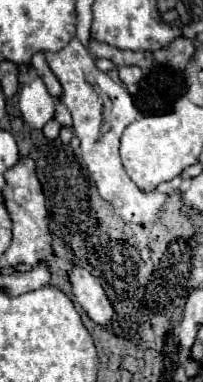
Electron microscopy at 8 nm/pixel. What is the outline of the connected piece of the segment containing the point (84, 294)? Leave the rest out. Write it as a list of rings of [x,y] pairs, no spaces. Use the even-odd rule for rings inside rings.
[[[75,266],[71,274],[71,284],[75,302],[79,302],[87,316],[99,326],[109,328],[109,322],[113,320],[113,306],[99,280],[89,270]]]

